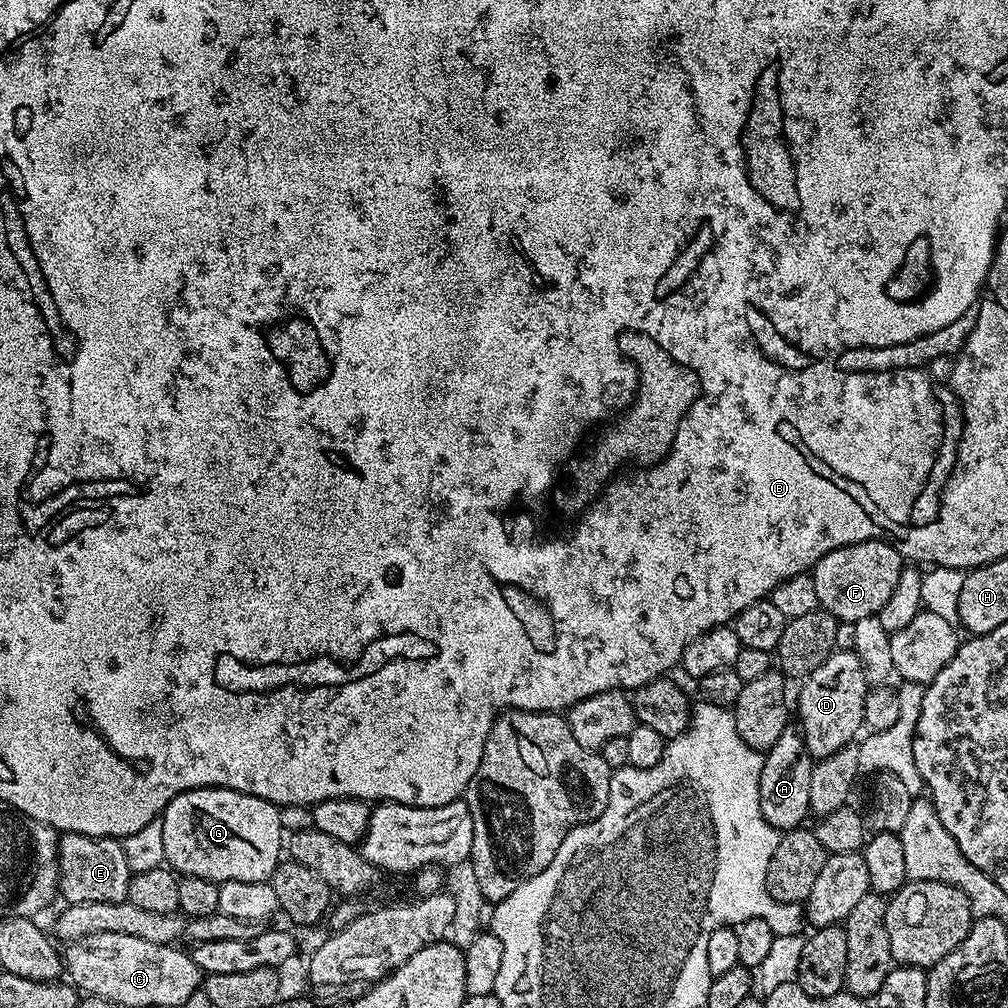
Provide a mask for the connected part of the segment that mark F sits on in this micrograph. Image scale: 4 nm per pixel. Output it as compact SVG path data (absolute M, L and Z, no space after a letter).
M863 540L857 544L847 544L838 550L830 550L810 570L814 591L818 594L818 602L823 611L828 612L839 623L856 624L862 618L879 616L882 606L890 602L890 594L894 594L894 586L898 586L898 578L904 572L906 561L900 555L900 549L887 540Z

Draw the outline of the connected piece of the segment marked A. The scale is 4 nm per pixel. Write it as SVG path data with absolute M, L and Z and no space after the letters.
M786 730L770 746L764 756L764 765L760 775L758 786L758 798L762 818L770 827L783 834L792 831L793 828L801 827L804 819L810 816L810 774L812 773L813 757L808 755L804 738L799 731Z

